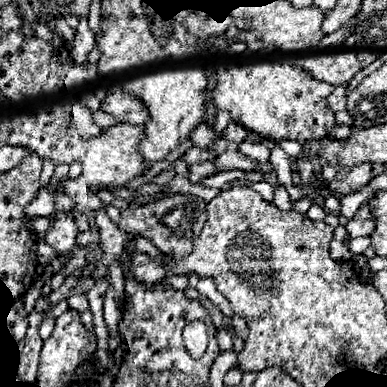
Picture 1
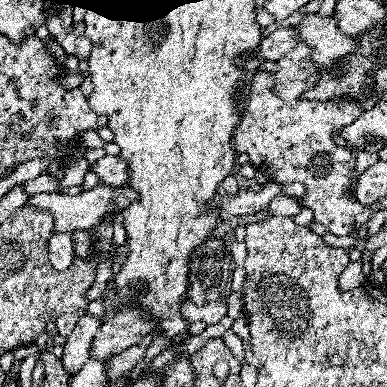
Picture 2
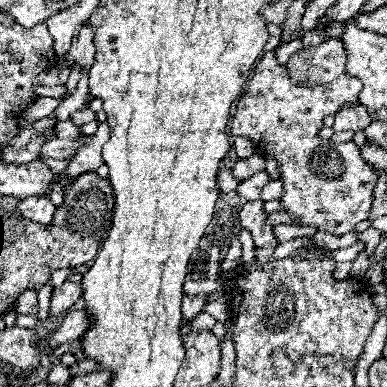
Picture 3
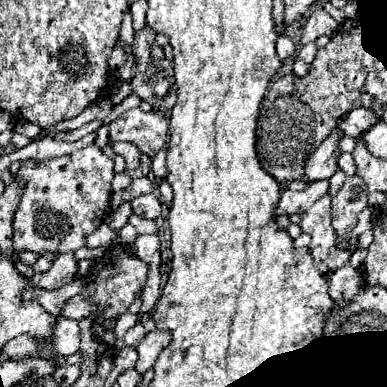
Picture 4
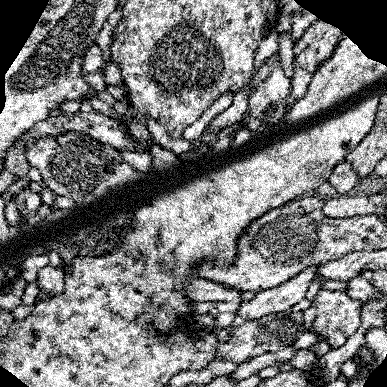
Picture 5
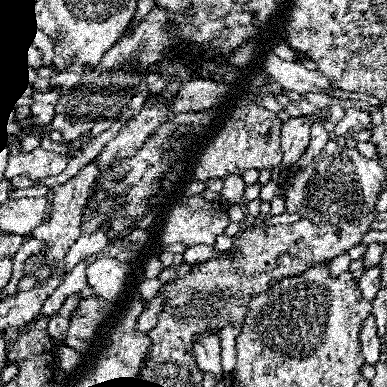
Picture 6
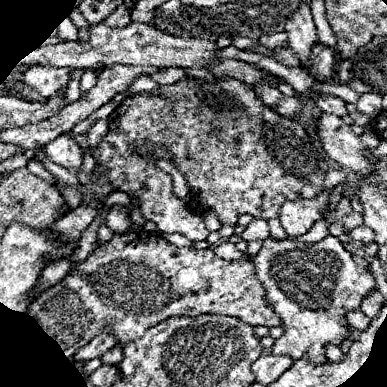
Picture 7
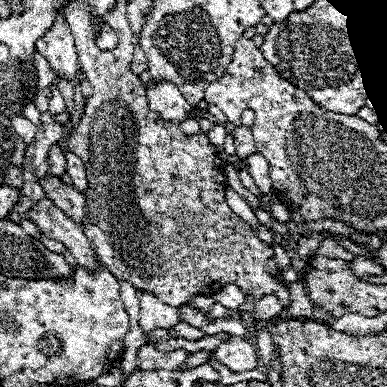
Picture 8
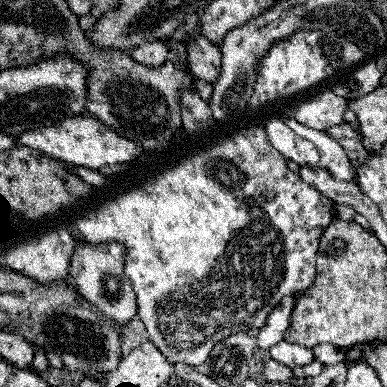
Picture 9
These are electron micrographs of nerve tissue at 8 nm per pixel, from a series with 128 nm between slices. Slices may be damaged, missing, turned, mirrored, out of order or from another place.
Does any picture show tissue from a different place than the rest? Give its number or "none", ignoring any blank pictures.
9

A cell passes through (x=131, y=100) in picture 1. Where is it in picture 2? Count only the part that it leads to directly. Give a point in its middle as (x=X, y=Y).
(x=109, y=168)

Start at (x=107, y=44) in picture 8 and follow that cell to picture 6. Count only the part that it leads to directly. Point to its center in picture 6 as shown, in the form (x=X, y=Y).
(x=354, y=116)

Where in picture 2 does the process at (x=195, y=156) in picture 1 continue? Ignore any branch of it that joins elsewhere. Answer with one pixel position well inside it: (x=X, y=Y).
(x=246, y=204)

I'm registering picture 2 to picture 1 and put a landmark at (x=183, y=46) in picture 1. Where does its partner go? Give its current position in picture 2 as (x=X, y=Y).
(x=179, y=52)

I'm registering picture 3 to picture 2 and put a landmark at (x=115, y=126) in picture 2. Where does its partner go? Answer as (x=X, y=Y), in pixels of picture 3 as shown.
(x=113, y=104)

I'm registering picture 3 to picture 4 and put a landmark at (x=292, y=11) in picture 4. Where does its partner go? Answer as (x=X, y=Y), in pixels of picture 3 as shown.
(x=55, y=321)

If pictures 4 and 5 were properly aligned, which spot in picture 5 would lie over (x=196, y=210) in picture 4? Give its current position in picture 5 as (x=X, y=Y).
(x=161, y=216)

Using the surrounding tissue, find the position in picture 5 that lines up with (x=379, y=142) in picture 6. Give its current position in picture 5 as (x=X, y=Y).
(x=15, y=164)

